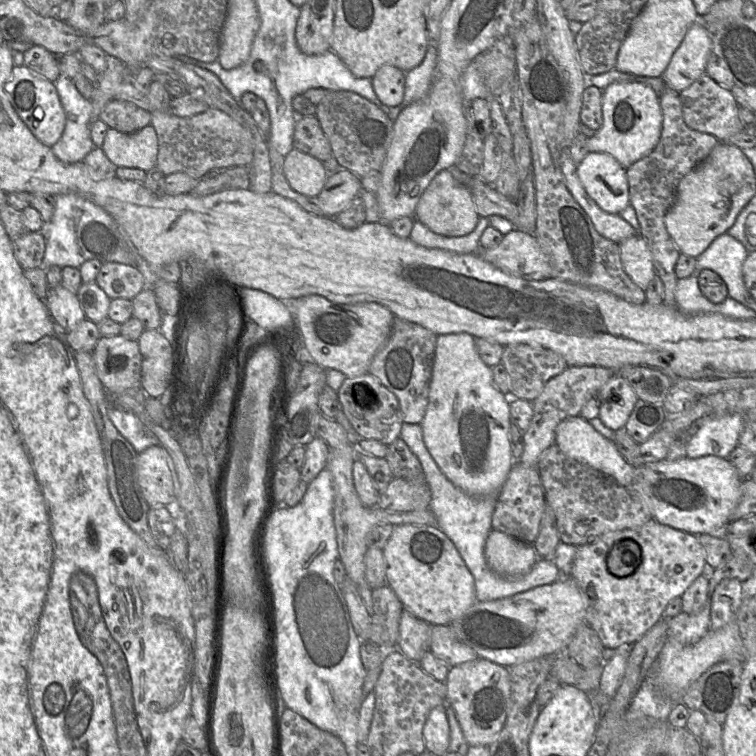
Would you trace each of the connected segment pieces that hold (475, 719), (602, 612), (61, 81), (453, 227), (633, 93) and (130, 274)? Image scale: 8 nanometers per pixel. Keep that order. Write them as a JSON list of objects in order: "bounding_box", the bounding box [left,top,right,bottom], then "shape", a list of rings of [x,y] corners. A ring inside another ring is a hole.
[{"bounding_box":[445,657,511,746],"shape":[[[478,657],[450,667],[445,683],[446,704],[453,708],[468,745],[489,746],[496,740],[507,719],[511,692],[508,667]]]},{"bounding_box":[570,519,707,651],"shape":[[[651,519],[639,528],[608,532],[595,539],[589,545],[579,546],[570,577],[576,582],[588,602],[586,622],[597,633],[605,649],[607,651],[615,651],[617,649],[629,649],[634,643],[636,643],[655,623],[663,617],[663,612],[667,604],[673,598],[681,597],[687,588],[694,582],[694,580],[707,571],[706,552],[699,541],[699,536],[673,529],[667,525],[659,523],[655,519]]]},{"bounding_box":[51,75,94,164],"shape":[[[60,75],[55,82],[66,123],[61,138],[51,149],[58,160],[65,164],[82,162],[94,148],[90,137],[93,105],[75,87],[73,81]]]},{"bounding_box":[414,169,480,237],"shape":[[[449,169],[440,171],[429,183],[419,199],[414,216],[431,231],[447,237],[469,234],[480,218],[470,190],[456,181]]]},{"bounding_box":[587,82,663,169],"shape":[[[619,82],[609,85],[603,91],[602,112],[602,127],[587,140],[589,152],[609,153],[628,169],[658,145],[663,115],[659,95],[650,86],[641,82]]]},{"bounding_box":[96,262,144,300],"shape":[[[108,262],[102,263],[96,283],[111,300],[133,300],[144,289],[144,276],[136,266]]]}]

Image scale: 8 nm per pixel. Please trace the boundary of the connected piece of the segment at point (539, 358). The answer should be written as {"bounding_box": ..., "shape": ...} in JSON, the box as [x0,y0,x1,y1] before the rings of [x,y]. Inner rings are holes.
{"bounding_box":[502,344,567,401],"shape":[[[528,344],[504,347],[502,364],[510,378],[510,397],[533,401],[546,383],[567,367],[558,353]]]}

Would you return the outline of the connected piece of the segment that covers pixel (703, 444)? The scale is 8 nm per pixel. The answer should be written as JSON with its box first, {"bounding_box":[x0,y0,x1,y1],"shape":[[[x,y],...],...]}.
{"bounding_box":[686,414,745,458],"shape":[[[741,414],[702,420],[688,435],[686,456],[699,458],[713,455],[727,458],[739,445],[745,422],[745,415]]]}

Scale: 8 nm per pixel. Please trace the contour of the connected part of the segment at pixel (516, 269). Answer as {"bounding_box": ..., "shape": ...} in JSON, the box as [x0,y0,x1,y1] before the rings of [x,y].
{"bounding_box":[478,229,552,280],"shape":[[[514,229],[504,235],[501,243],[490,249],[479,248],[478,252],[486,261],[502,271],[526,280],[543,280],[552,278],[552,265],[534,234]]]}

